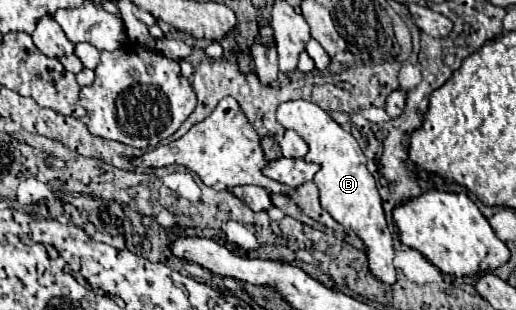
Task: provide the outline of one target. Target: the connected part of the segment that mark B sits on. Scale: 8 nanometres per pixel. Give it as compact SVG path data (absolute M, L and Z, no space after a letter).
M292 100L278 106L276 114L278 122L284 128L294 130L306 144L308 154L304 156L306 162L320 164L320 170L314 176L314 184L320 190L320 204L322 208L344 228L350 228L366 246L368 268L374 278L384 284L396 282L396 270L392 264L394 248L392 248L392 234L386 224L386 216L382 210L382 200L376 190L374 176L366 168L366 156L360 150L356 138L342 130L328 112L324 112L314 102L306 100Z

